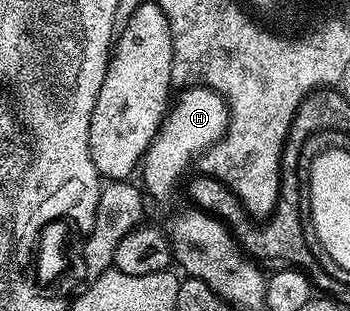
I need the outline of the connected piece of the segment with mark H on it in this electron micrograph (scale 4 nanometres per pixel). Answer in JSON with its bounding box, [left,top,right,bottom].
[141,87,229,196]

